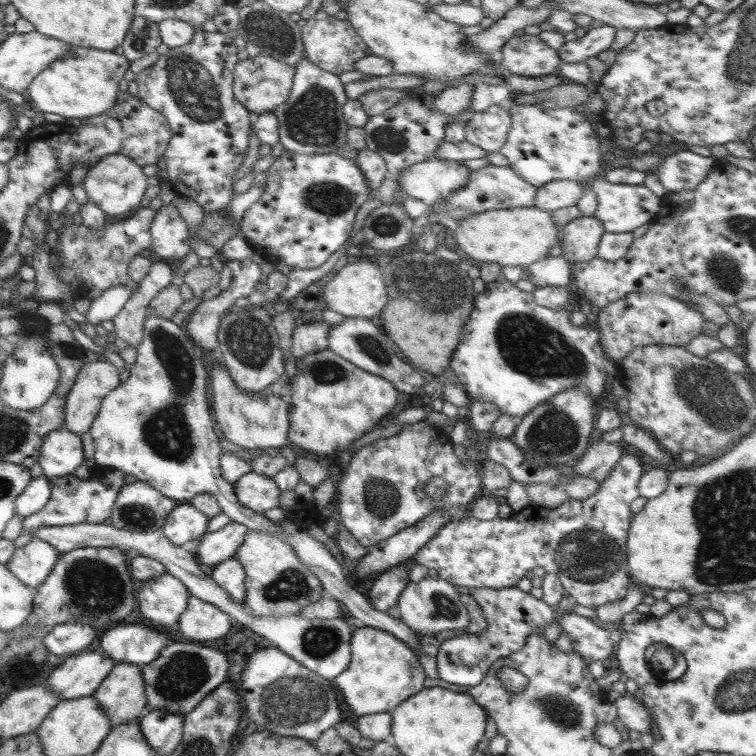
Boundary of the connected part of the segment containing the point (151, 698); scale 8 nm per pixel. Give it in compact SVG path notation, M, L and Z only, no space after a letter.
M172 642L160 651L160 657L156 660L141 665L146 707L148 711L162 710L185 715L198 706L208 693L218 688L222 682L228 681L228 660L222 652L206 646Z

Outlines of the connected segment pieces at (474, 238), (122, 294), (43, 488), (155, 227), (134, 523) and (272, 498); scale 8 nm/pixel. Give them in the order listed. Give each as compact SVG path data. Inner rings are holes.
M518 207L506 210L486 210L460 220L453 233L461 248L480 262L493 262L500 266L527 267L548 257L550 250L558 246L560 227L552 219L550 211L538 207Z
M116 285L101 291L101 295L90 300L90 307L86 318L90 327L101 324L104 320L113 318L124 308L131 296L131 288L125 285Z
M44 475L32 477L30 483L16 499L16 516L28 518L28 516L40 512L48 504L50 497L50 478L46 478Z
M163 205L156 210L150 226L151 250L164 262L183 260L190 252L188 223L173 205Z
M144 481L126 483L114 503L110 524L130 532L158 531L177 505Z
M256 472L240 476L234 484L238 502L258 514L279 506L281 490L272 478Z

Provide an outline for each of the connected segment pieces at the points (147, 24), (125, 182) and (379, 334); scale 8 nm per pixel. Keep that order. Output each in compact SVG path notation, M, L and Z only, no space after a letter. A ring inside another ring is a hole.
M135 15L121 45L122 55L132 62L156 52L161 44L158 23Z
M112 154L100 158L87 169L82 186L92 203L96 203L111 219L118 219L129 216L141 206L140 203L149 187L146 180L147 176L144 175L142 167L131 158Z
M346 317L340 324L330 325L328 332L328 349L348 360L358 368L364 369L376 376L384 377L393 384L393 388L402 393L414 394L426 385L423 372L414 367L410 362L402 362L398 356L398 347L383 330L374 325L369 319Z

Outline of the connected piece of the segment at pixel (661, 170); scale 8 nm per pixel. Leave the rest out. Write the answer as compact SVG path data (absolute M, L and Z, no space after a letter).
M680 150L664 157L658 163L658 180L665 190L687 192L712 172L716 159L702 156L690 150Z

